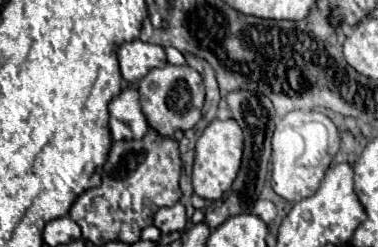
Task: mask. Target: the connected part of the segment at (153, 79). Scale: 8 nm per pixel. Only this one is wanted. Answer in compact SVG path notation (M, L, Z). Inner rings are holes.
M165 65L161 69L151 69L139 81L141 93L141 109L145 109L145 117L149 117L149 127L157 129L161 135L173 135L175 129L191 129L201 119L201 107L205 101L205 87L201 75L189 65Z

